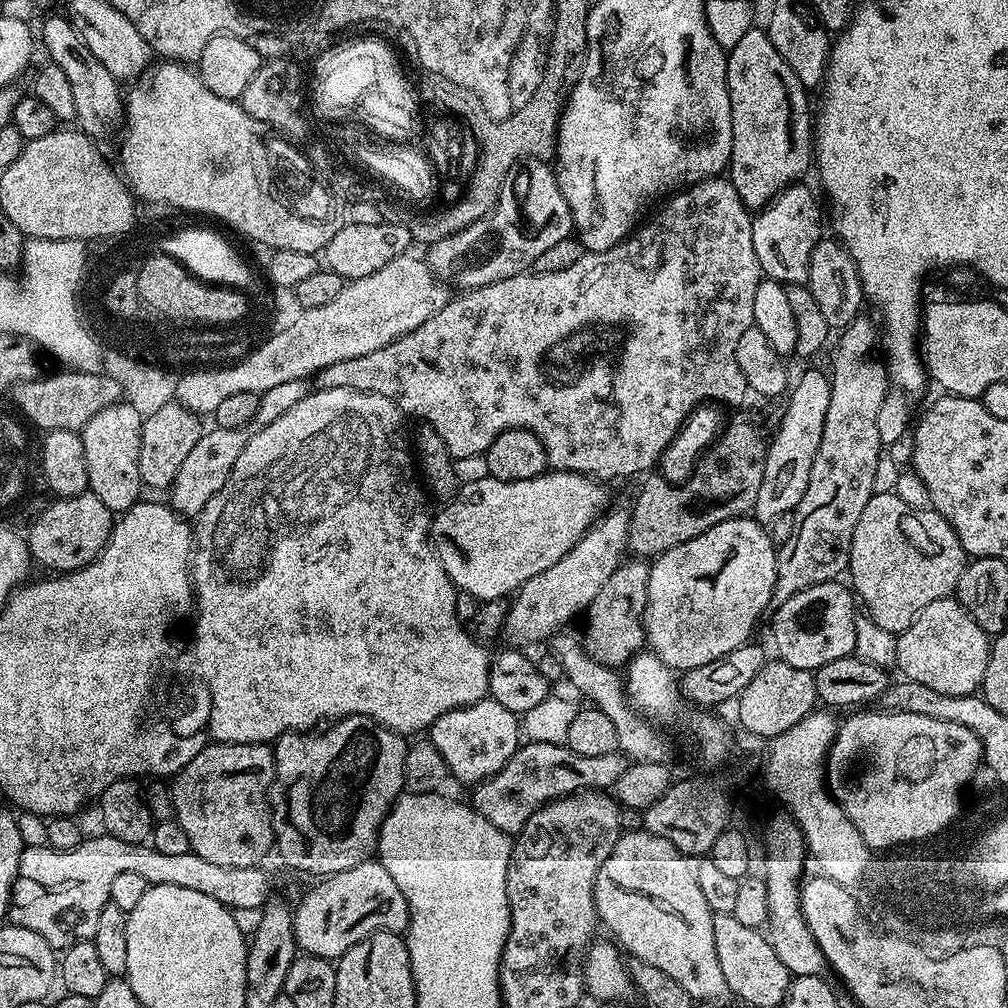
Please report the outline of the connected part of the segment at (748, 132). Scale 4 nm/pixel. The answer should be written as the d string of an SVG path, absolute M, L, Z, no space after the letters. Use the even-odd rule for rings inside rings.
M753 26L726 55L732 119L732 153L726 176L747 208L759 210L788 185L803 181L813 167L814 112L808 109L804 83L786 66L786 58L774 50L763 27Z

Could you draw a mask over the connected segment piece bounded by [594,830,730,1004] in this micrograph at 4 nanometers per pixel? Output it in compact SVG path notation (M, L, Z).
M625 832L610 850L606 862L596 871L594 902L601 925L613 932L615 943L635 959L656 966L679 983L693 1002L720 1004L729 999L722 966L718 966L718 950L714 950L714 913L706 906L702 890L698 890L694 864L689 857L676 849L666 838L645 832Z

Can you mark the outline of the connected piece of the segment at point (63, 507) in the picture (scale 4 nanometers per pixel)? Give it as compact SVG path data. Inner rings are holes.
M92 491L80 496L65 496L51 501L49 508L40 512L40 517L26 532L28 553L33 561L44 568L52 568L53 573L76 572L100 557L100 551L112 533L114 514L95 496Z

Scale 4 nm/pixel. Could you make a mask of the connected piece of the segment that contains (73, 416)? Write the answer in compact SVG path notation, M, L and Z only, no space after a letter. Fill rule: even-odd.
M59 371L53 376L38 374L32 380L21 380L11 389L10 396L16 399L16 404L20 407L19 415L29 425L32 423L34 427L40 428L39 430L80 432L86 426L86 422L90 422L90 418L98 414L98 410L104 410L111 404L121 403L122 389L113 378L103 373Z

